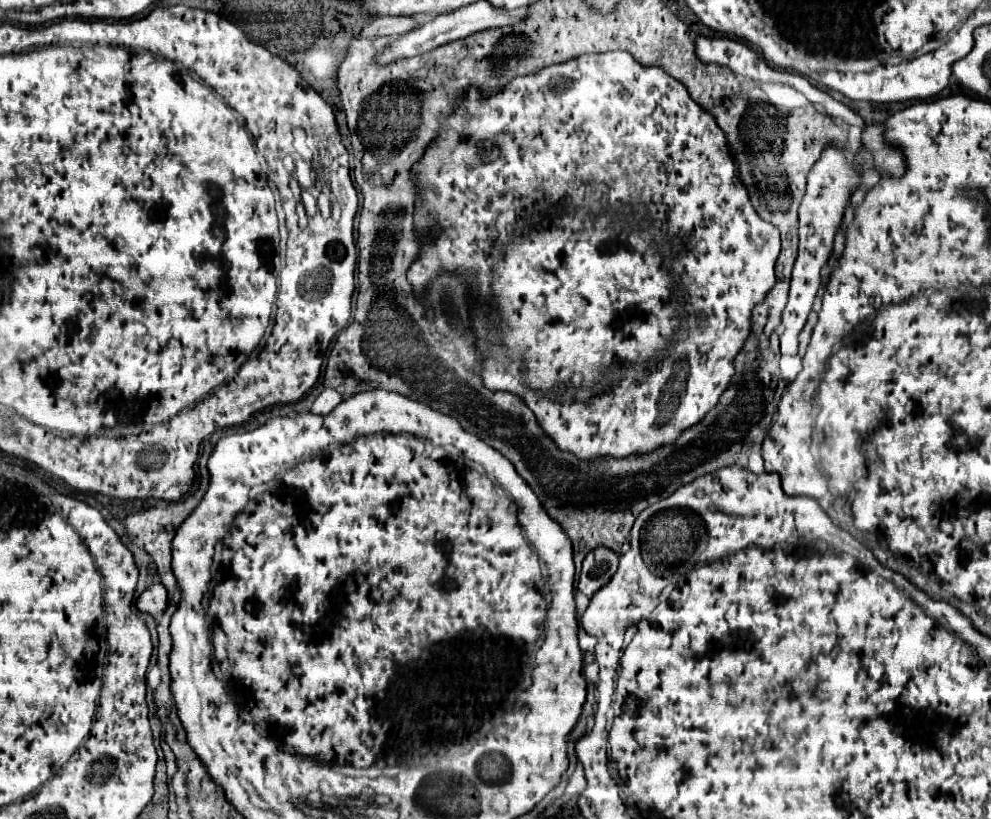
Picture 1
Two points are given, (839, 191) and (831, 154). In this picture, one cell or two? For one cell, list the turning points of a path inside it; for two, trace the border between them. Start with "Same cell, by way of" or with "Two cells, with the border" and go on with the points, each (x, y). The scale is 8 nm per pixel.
Same cell, by way of (838, 183)

